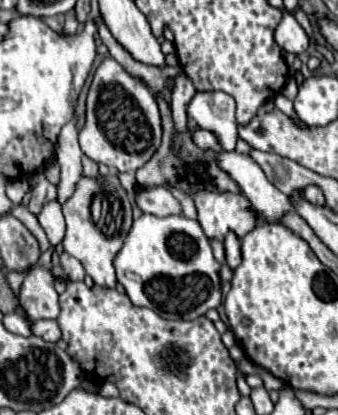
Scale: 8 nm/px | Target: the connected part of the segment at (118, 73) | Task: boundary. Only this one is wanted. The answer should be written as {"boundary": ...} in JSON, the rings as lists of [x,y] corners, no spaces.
{"boundary":[[[106,57],[94,73],[86,99],[86,123],[80,129],[78,139],[84,155],[116,171],[140,169],[160,147],[162,123],[154,95],[150,95],[148,87],[138,83],[112,57]]]}

